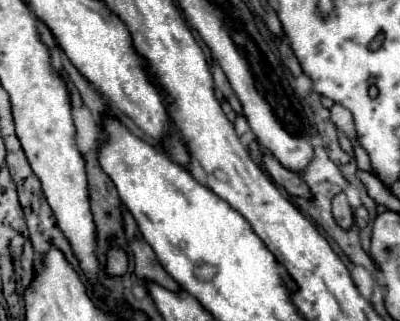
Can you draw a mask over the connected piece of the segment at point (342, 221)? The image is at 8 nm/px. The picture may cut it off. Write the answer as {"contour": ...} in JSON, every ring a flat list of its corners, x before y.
{"contour":[[345,193,335,195,335,199,333,199,333,217,335,217,335,221,337,221,337,225,341,229,345,229,345,231,351,229,351,225,353,225,353,209,349,207]]}

